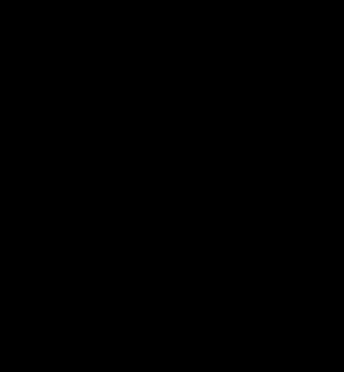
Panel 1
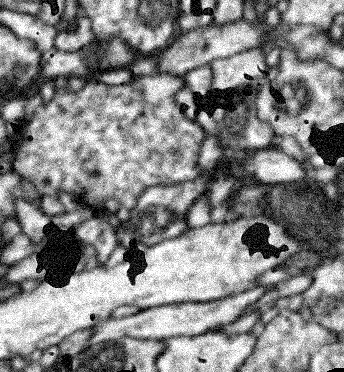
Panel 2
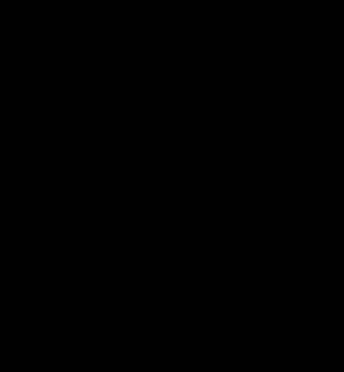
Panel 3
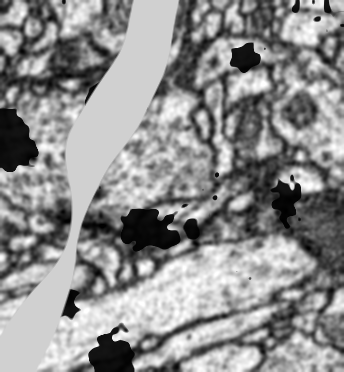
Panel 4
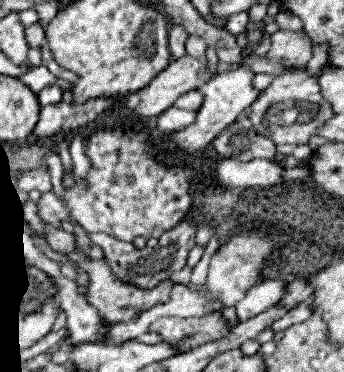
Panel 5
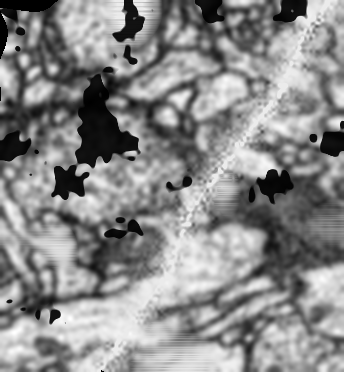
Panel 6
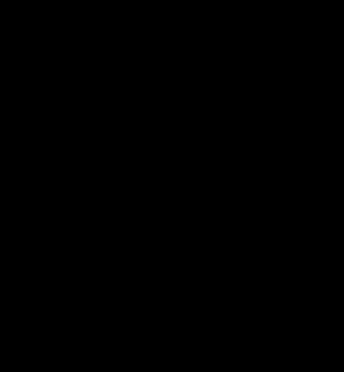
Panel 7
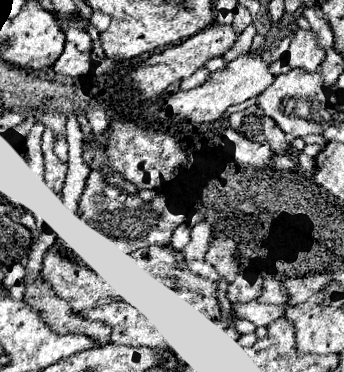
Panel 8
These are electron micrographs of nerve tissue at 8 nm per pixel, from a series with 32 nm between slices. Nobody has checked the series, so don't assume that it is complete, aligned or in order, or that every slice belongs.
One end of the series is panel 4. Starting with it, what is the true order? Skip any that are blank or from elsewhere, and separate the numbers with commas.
4, 2, 6, 5, 8

